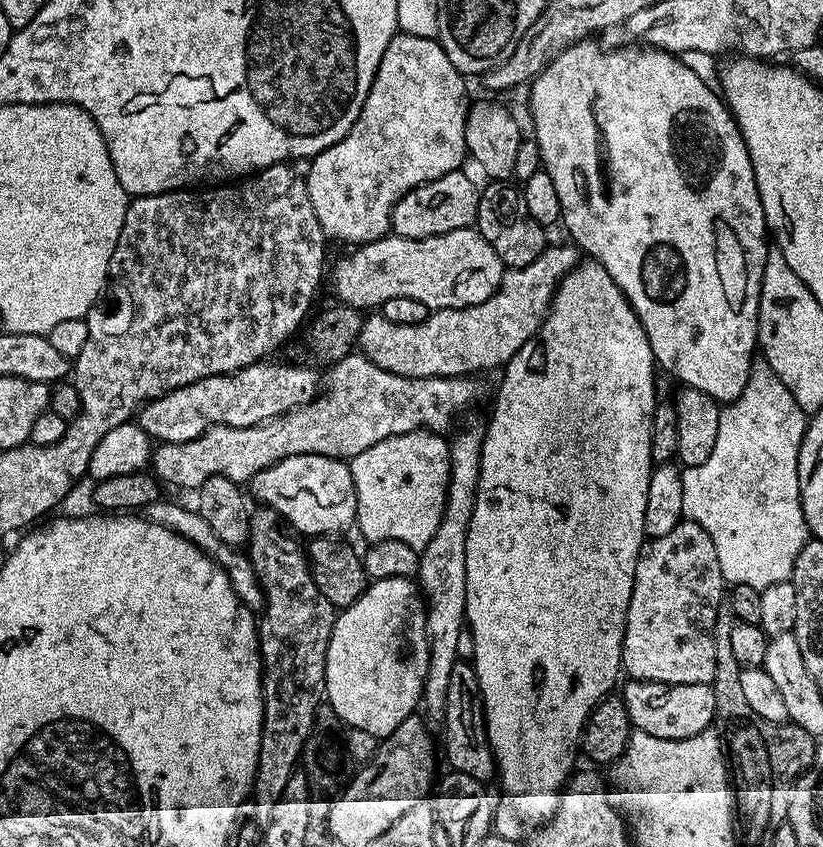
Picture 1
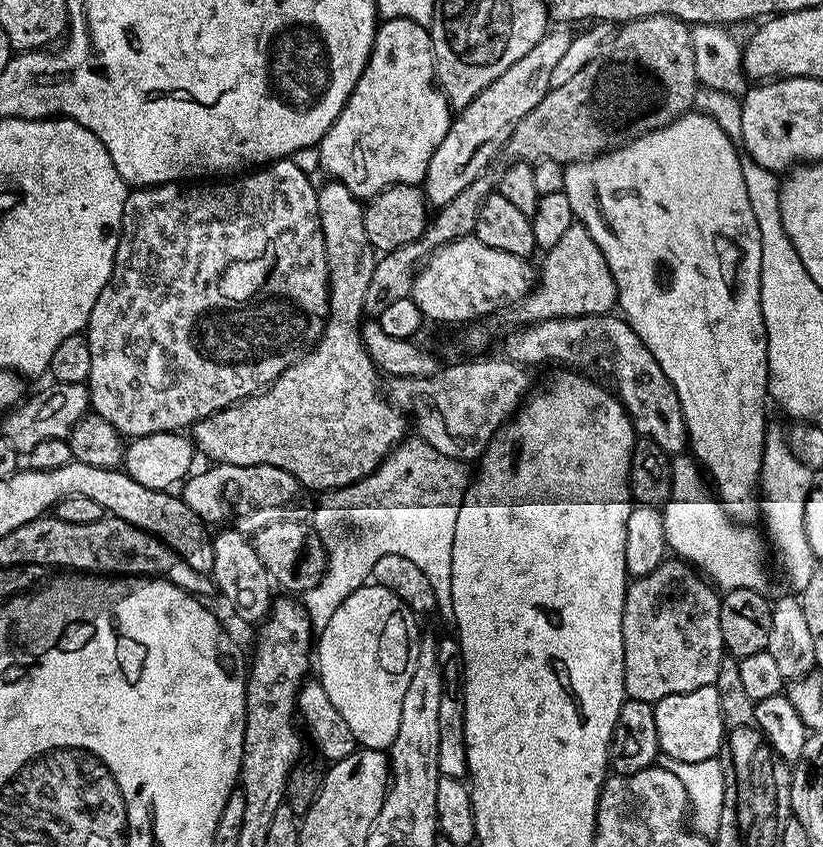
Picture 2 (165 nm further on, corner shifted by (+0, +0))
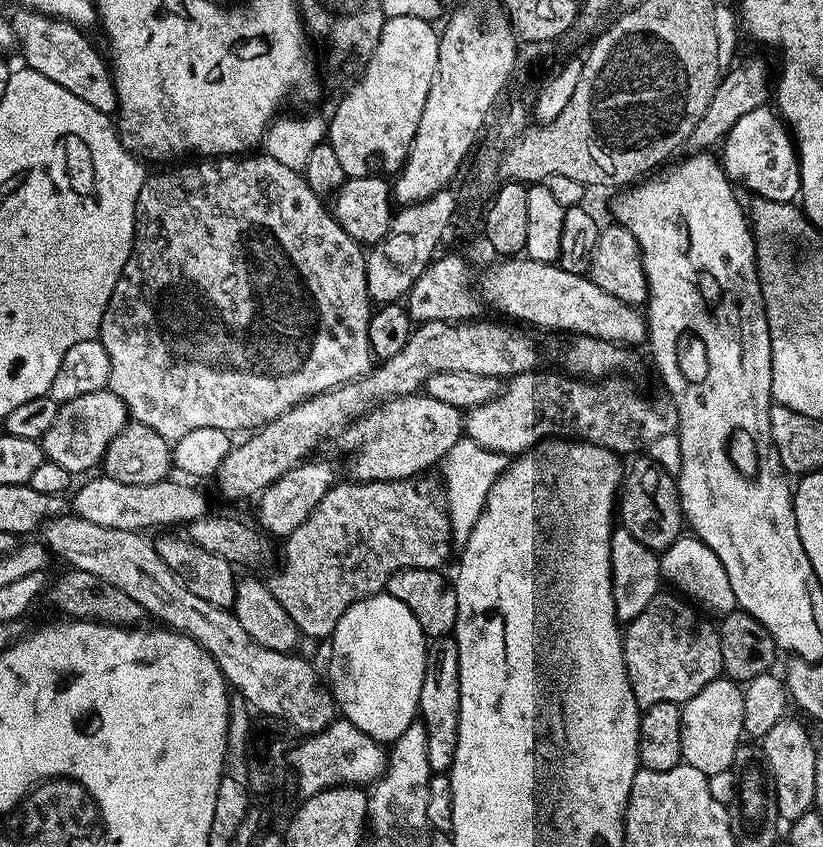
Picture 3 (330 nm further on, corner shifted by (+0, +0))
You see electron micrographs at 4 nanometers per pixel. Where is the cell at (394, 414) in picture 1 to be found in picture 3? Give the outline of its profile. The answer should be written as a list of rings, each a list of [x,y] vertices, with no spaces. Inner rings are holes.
[[[537,370],[535,372],[523,372],[517,376],[511,377],[501,387],[499,394],[494,398],[490,398],[490,402],[482,402],[482,406],[474,406],[467,409],[463,413],[464,418],[464,436],[469,440],[478,442],[478,446],[482,446],[486,450],[494,450],[495,452],[501,452],[503,456],[509,458],[515,458],[520,455],[521,452],[528,452],[531,448],[541,444],[543,440],[551,440],[553,438],[575,438],[584,441],[585,444],[597,444],[603,448],[609,448],[611,452],[617,454],[625,454],[624,452],[632,452],[631,454],[640,454],[645,450],[651,449],[654,442],[658,442],[658,438],[662,438],[666,434],[676,432],[680,427],[678,422],[678,410],[676,405],[672,403],[671,399],[667,395],[661,394],[656,396],[653,400],[647,400],[638,389],[632,384],[627,384],[627,379],[621,378],[619,375],[613,374],[605,379],[594,381],[587,378],[577,378],[565,374],[563,371],[557,370],[557,372],[544,372],[545,370]]]

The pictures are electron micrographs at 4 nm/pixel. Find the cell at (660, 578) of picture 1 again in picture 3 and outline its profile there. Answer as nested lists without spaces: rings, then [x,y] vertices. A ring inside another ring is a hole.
[[[667,591],[655,596],[638,618],[627,621],[622,632],[626,670],[641,710],[658,702],[683,705],[702,686],[721,679],[724,670],[717,625],[700,620],[701,613],[687,599]]]

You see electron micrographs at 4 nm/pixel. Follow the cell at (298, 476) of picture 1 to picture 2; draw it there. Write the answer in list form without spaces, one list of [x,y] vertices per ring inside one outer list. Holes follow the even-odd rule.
[[[213,463],[208,467],[212,468],[189,475],[183,481],[182,499],[186,506],[190,506],[190,510],[194,510],[194,514],[198,514],[209,526],[234,526],[240,532],[254,534],[270,526],[270,522],[285,519],[291,513],[288,511],[291,510],[292,503],[302,495],[300,483],[290,474],[286,474],[286,470],[278,470],[278,466],[230,466]]]

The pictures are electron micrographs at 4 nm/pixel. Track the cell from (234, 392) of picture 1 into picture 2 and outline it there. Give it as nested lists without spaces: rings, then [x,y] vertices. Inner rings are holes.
[[[328,182],[325,188],[319,189],[318,210],[328,263],[328,318],[320,340],[255,396],[247,396],[192,425],[190,439],[195,451],[201,457],[209,456],[209,461],[230,466],[278,466],[278,470],[286,470],[286,474],[295,478],[301,489],[317,488],[320,494],[328,494],[366,478],[405,439],[404,431],[407,428],[409,431],[410,424],[388,403],[381,385],[380,388],[376,385],[378,369],[374,356],[364,349],[360,337],[360,319],[366,316],[366,290],[378,259],[376,249],[366,238],[365,205],[344,184]]]

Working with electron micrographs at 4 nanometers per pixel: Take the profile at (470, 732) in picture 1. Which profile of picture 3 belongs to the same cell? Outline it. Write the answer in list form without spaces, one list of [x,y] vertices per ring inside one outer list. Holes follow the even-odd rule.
[[[455,635],[434,636],[427,641],[426,674],[422,678],[420,695],[419,723],[426,730],[426,759],[430,761],[433,774],[444,774],[454,762],[454,750],[458,746],[458,718],[460,717],[460,671],[458,670],[458,646]]]

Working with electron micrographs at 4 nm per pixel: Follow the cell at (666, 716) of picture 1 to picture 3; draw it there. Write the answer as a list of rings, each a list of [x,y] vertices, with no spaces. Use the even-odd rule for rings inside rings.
[[[721,678],[702,686],[694,698],[684,701],[682,714],[682,760],[702,770],[704,776],[713,776],[729,771],[736,760],[736,751],[744,736],[742,726],[743,687],[737,681]]]

